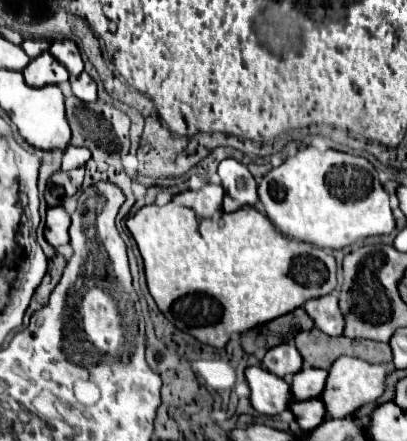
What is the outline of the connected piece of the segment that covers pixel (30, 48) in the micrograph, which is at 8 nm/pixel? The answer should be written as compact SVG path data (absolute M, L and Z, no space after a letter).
M27 38L21 48L25 50L25 54L29 54L31 58L37 58L39 54L43 54L47 48L49 48L49 40L43 40L43 38Z

